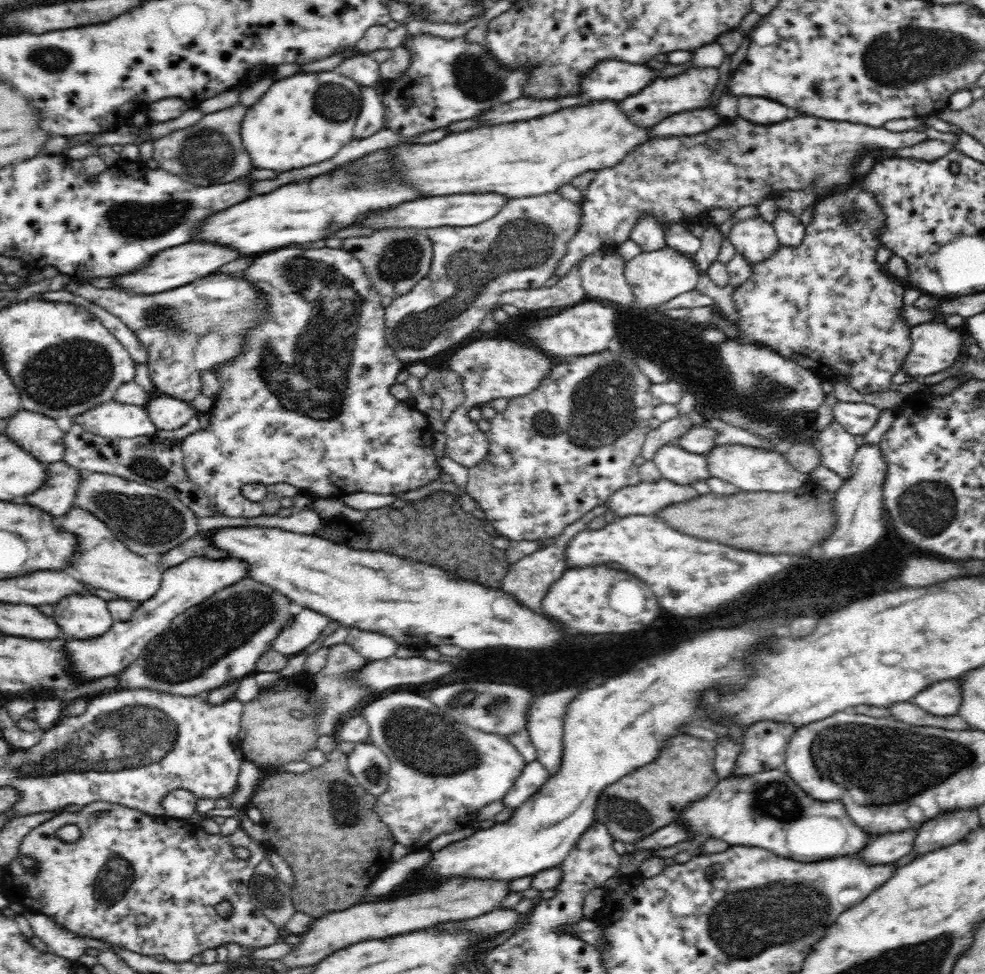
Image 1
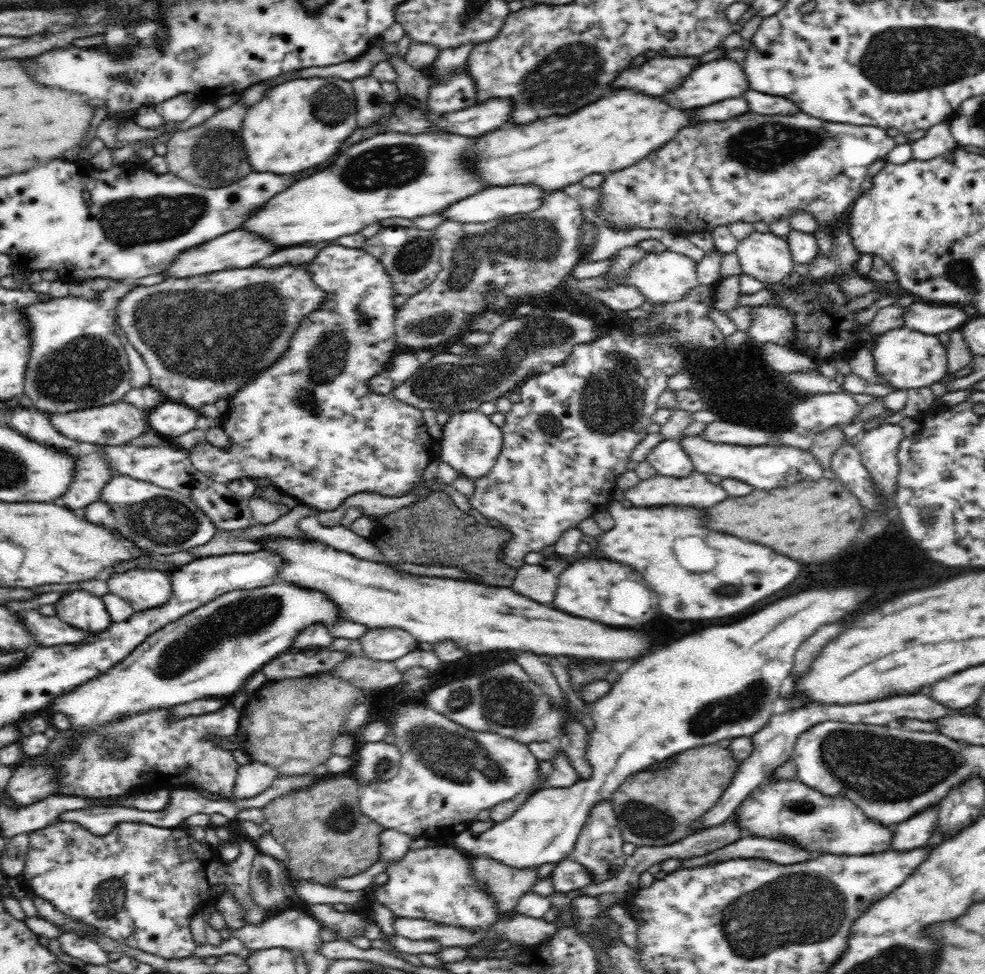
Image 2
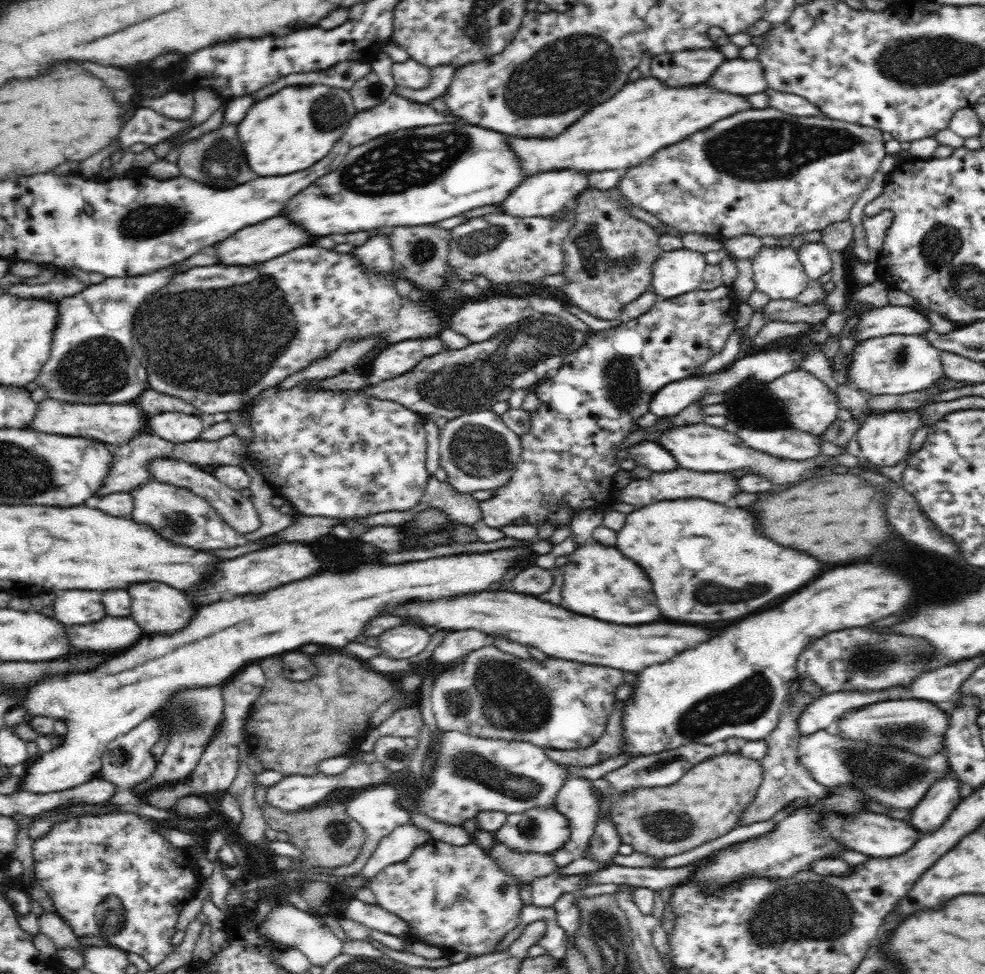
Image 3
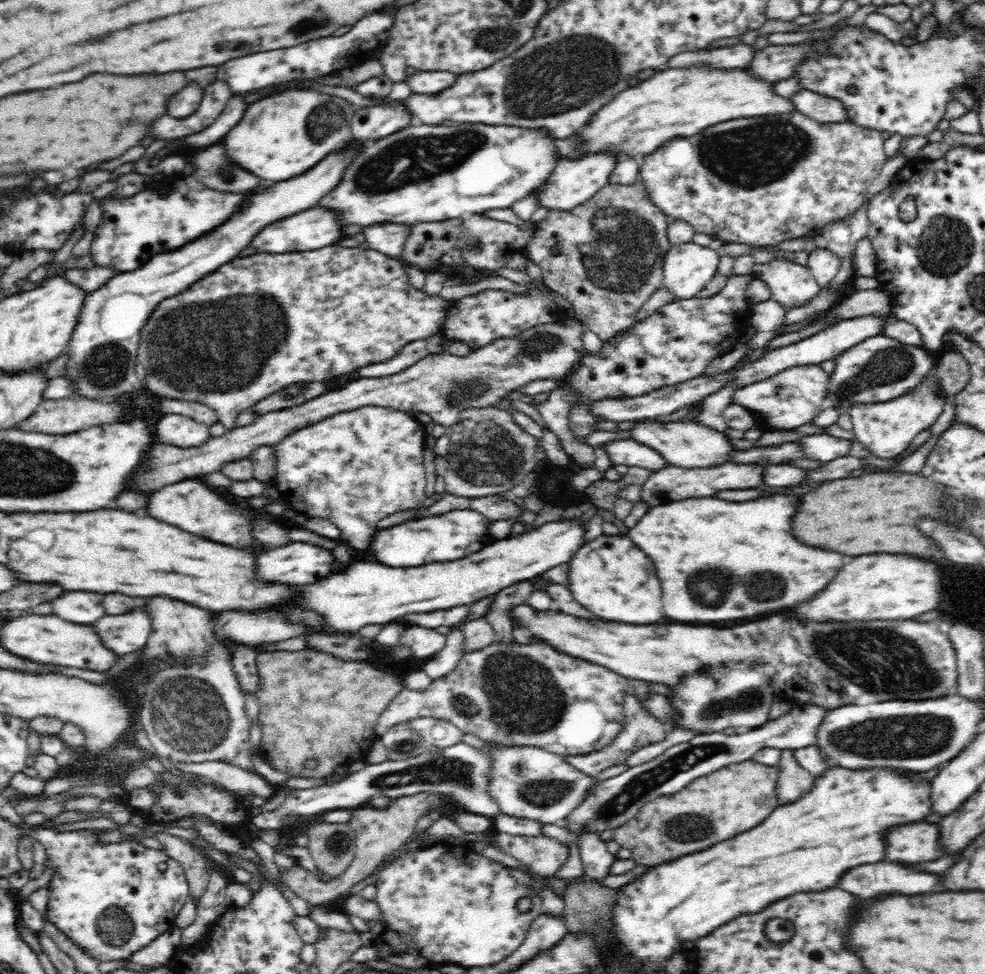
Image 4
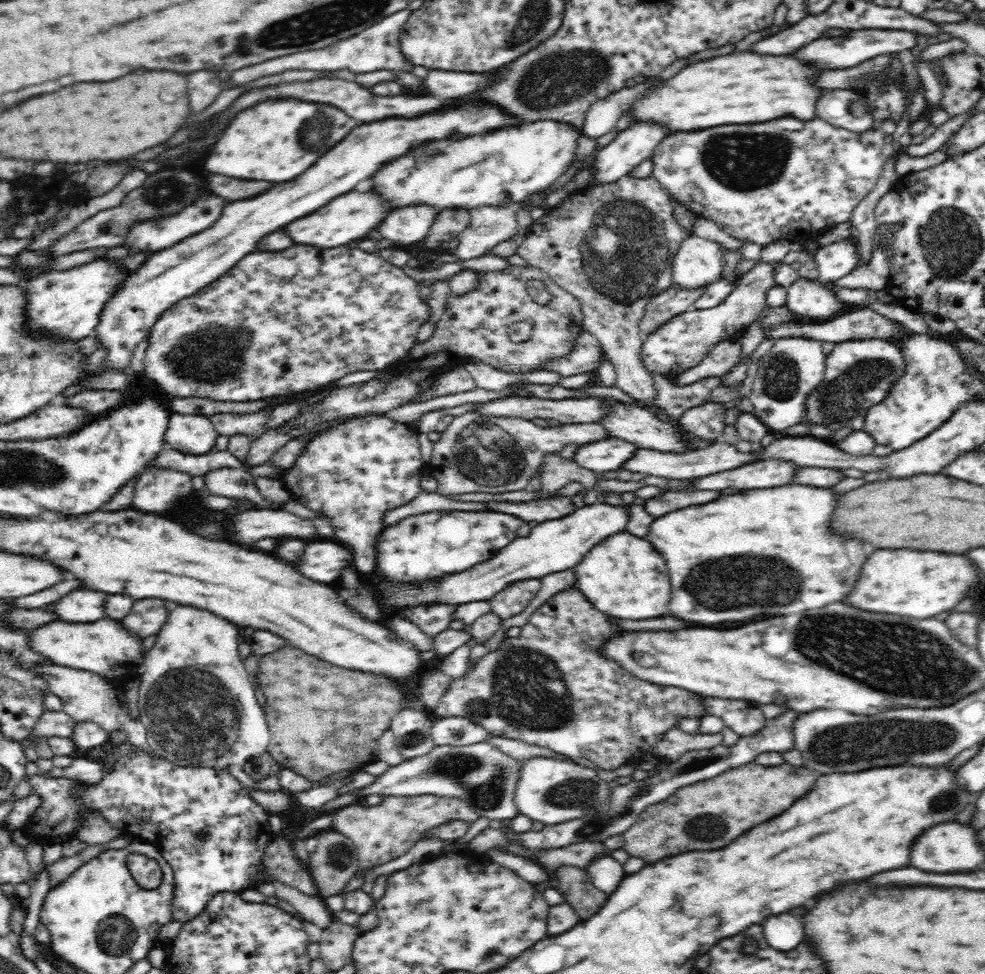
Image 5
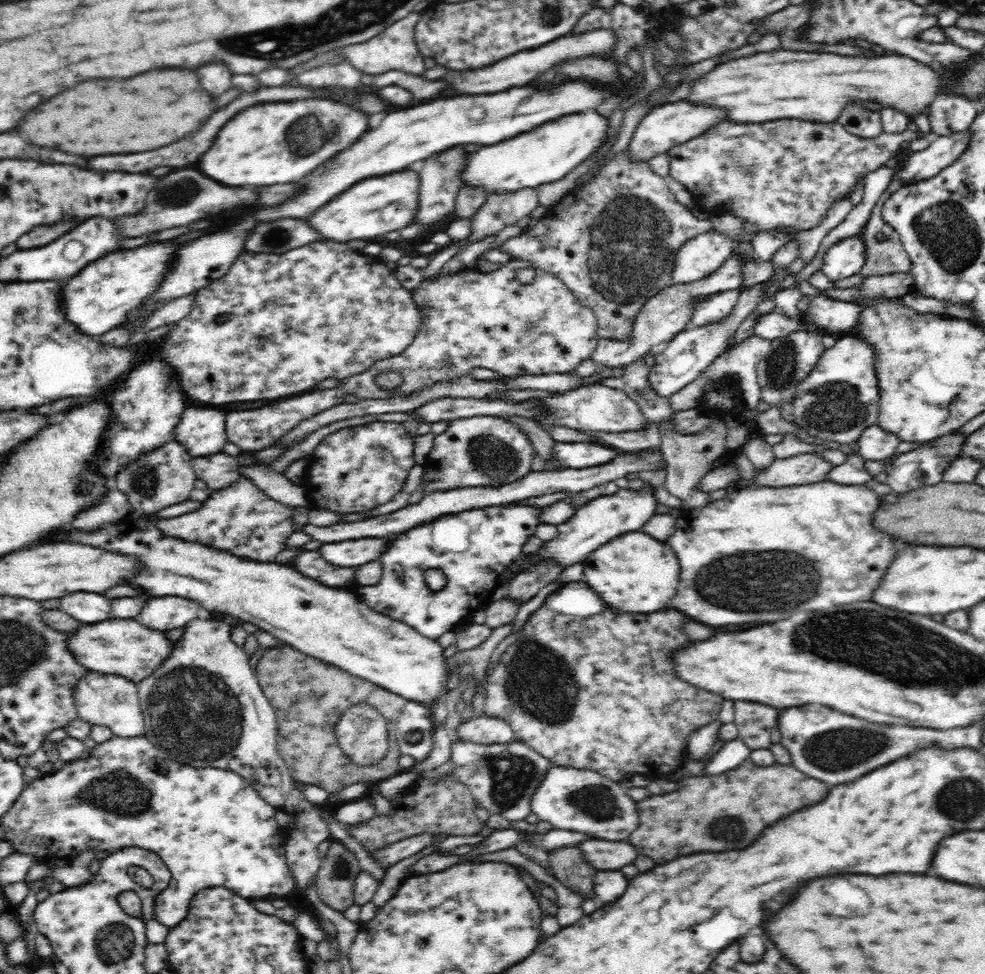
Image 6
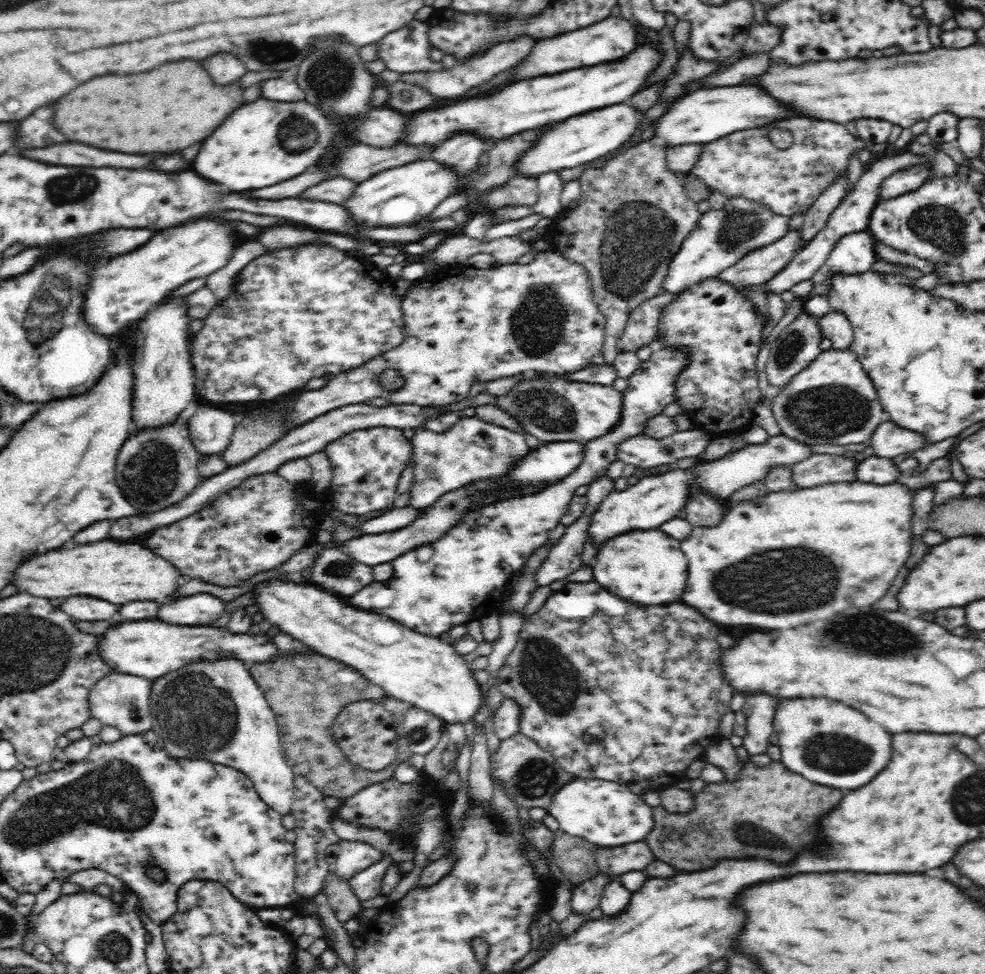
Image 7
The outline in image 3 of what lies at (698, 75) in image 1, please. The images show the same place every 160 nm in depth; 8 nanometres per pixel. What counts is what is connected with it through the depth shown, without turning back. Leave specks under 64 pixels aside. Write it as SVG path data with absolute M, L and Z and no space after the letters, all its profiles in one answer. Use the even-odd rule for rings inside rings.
M738 57L737 59L726 59L708 80L714 88L732 92L732 94L758 94L768 90L768 82L759 58L746 60Z

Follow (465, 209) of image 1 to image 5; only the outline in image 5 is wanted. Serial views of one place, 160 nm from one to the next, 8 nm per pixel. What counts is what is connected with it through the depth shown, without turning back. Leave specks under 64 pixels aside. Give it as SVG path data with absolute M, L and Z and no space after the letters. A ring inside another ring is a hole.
M653 120L632 122L627 129L619 131L616 138L610 142L608 146L598 152L598 156L596 156L593 164L594 169L598 170L598 172L596 172L594 185L596 183L616 182L616 180L620 180L620 178L624 176L631 175L632 170L634 170L636 166L640 166L644 160L651 160L653 158L654 151L658 148L658 144L662 142L663 138L666 138L672 133L674 133L674 130Z

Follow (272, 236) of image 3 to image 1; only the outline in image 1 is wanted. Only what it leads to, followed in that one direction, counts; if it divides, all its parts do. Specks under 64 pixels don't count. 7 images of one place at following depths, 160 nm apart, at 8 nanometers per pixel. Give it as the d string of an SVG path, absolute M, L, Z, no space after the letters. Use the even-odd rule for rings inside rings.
M189 242L184 246L173 246L171 249L159 252L144 268L134 271L132 274L120 275L116 277L117 288L122 291L156 294L173 290L180 286L185 286L192 281L199 280L218 270L220 266L238 260L242 254L238 254L232 248L212 244L212 242Z

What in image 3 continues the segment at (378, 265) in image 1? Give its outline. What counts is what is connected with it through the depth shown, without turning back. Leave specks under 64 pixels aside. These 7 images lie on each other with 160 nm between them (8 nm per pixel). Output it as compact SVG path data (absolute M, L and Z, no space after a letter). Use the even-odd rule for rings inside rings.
M434 225L399 226L388 229L393 248L393 273L400 279L408 279L415 287L431 293L440 290L445 284L446 267L452 240L450 229Z

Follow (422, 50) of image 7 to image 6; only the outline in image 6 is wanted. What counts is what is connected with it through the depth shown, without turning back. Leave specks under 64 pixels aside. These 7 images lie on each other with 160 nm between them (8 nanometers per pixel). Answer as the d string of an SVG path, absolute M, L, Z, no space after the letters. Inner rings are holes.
M412 11L405 19L395 22L368 42L342 47L341 51L346 60L363 74L379 75L391 70L401 70L408 74L424 74L426 70L424 56L417 47L415 39L415 28L419 17L420 14Z

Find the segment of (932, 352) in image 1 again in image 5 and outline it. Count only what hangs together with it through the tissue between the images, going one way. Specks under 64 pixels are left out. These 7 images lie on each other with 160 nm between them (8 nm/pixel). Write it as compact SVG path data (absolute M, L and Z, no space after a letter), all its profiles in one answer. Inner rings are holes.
M871 338L835 343L833 350L826 355L822 382L806 398L805 418L814 425L826 427L833 434L842 428L852 432L864 431L868 409L888 396L892 382L900 378L904 366L902 351L894 342Z

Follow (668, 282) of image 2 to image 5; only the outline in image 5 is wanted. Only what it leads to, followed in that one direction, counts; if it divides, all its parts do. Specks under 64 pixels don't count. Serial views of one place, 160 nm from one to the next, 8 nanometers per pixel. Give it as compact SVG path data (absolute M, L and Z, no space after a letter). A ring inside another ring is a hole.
M692 235L685 238L671 262L673 285L700 289L721 278L724 268L722 248L708 239Z

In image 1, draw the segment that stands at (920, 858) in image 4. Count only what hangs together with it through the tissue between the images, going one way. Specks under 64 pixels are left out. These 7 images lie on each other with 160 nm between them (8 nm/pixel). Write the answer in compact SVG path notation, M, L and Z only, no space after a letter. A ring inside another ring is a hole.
M776 769L766 770L754 776L722 778L707 797L689 804L681 814L681 820L696 837L713 836L725 840L732 846L760 847L784 858L800 862L816 862L821 859L833 859L834 856L858 854L867 847L868 834L864 834L860 826L854 826L855 822L852 822L852 818L848 816L842 802L816 800L808 796L792 776L788 777L784 769Z

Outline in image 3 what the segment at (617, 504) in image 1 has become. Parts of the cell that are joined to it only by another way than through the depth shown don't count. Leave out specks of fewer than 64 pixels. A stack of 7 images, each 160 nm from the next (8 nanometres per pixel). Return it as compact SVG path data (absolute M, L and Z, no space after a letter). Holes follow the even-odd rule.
M680 466L668 472L650 473L648 478L632 478L629 484L617 491L616 498L626 504L632 504L638 508L660 501L671 501L684 498L706 498L712 502L728 502L732 496L740 492L738 478L731 472L698 472L688 470Z

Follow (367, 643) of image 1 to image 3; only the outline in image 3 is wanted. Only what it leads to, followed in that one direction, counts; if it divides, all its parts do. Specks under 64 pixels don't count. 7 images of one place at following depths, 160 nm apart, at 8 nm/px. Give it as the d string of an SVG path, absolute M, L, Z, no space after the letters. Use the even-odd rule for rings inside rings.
M414 626L394 628L378 638L378 646L384 650L385 656L397 660L420 655L428 644L430 644L430 634Z

